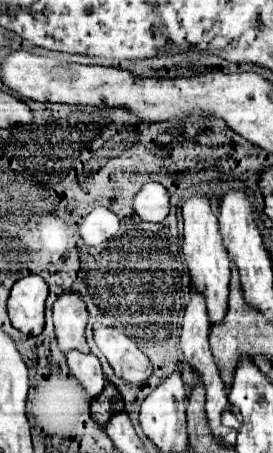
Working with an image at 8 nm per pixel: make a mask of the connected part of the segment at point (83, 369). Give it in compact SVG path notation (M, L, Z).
M71 350L71 354L67 354L67 362L69 368L73 372L73 376L81 382L81 386L89 392L89 396L99 396L99 392L105 386L105 376L101 372L101 362L95 354L83 354L77 350Z

